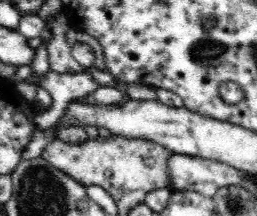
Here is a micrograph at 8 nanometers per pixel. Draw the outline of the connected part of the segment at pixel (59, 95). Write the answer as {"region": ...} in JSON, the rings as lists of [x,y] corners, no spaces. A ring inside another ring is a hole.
{"region":[[[52,70],[38,76],[38,86],[47,90],[52,98],[50,108],[37,114],[34,119],[38,128],[43,130],[52,127],[61,118],[71,101],[87,97],[99,87],[88,72],[68,75]]]}

